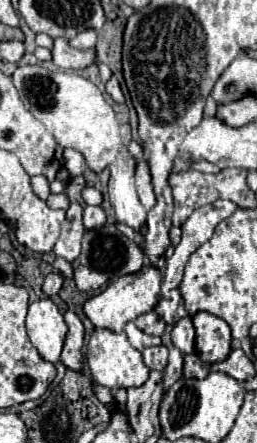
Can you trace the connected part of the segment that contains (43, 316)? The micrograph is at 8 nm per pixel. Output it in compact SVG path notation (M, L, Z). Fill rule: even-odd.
M51 298L35 300L29 306L27 334L45 360L53 364L59 362L61 348L67 336L67 324L63 320L61 310L53 304Z

